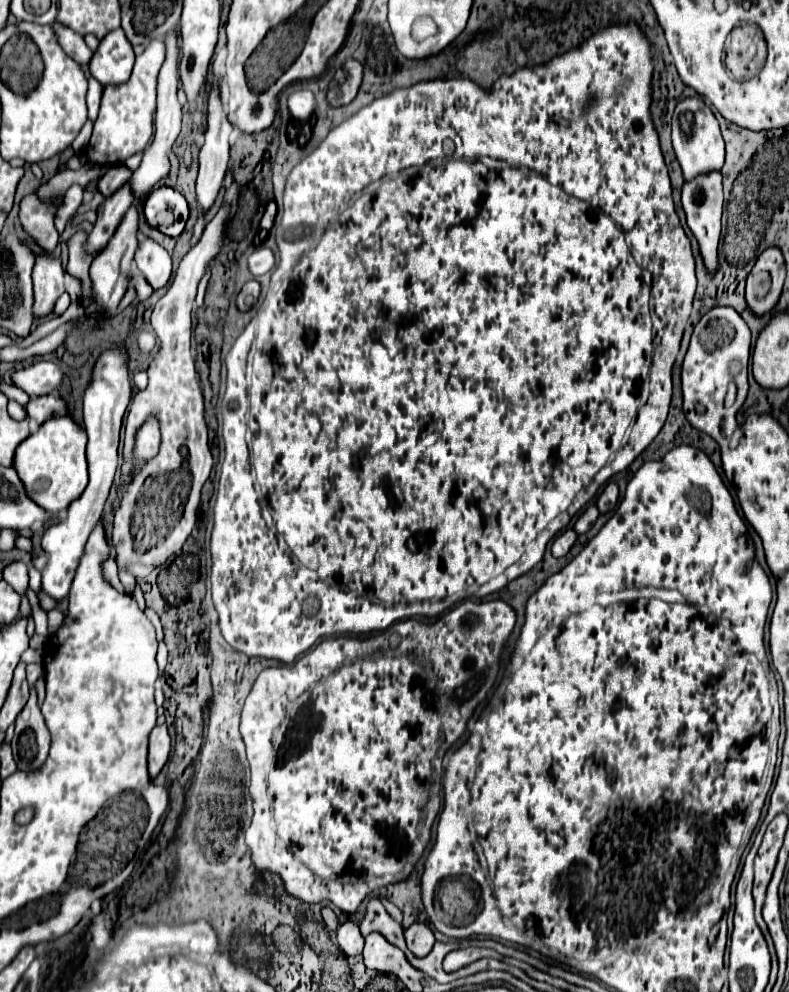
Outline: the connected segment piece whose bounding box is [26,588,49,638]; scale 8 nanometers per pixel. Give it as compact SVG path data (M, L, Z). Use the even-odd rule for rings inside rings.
M26 588L26 596L28 596L32 608L35 633L47 638L49 636L47 613L41 608L36 593L32 592L32 588Z

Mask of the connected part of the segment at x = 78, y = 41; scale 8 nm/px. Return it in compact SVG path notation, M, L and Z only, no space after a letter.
M54 24L56 28L56 34L58 34L58 40L60 40L60 46L64 48L64 52L80 66L84 64L90 64L92 60L92 50L86 46L84 38L82 36L76 36L76 32L72 32L70 28L64 28L62 24Z

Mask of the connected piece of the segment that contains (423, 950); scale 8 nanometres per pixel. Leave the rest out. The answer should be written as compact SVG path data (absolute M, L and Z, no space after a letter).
M412 924L406 932L404 932L404 936L406 936L406 944L408 944L408 950L414 954L414 956L418 956L418 958L424 958L430 950L432 950L432 946L434 946L434 934L432 934L432 930L426 926L426 924Z

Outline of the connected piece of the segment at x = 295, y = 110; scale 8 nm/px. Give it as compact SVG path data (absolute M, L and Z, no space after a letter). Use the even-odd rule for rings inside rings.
M298 90L288 96L288 110L296 120L308 120L316 108L314 94L310 90Z

